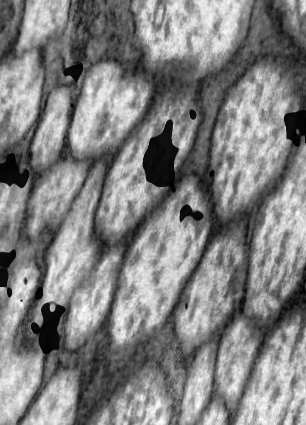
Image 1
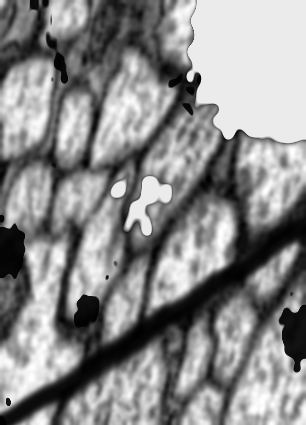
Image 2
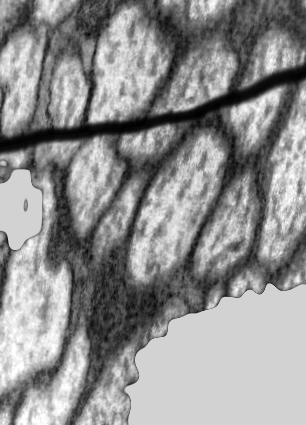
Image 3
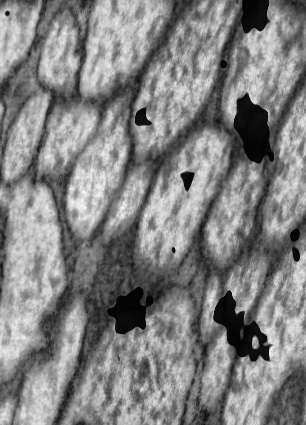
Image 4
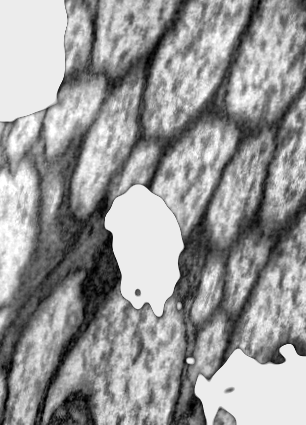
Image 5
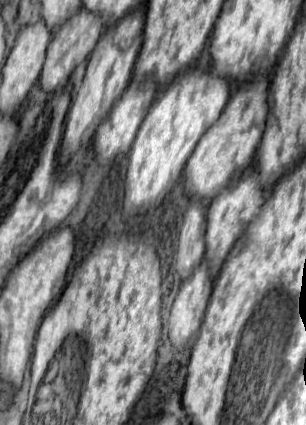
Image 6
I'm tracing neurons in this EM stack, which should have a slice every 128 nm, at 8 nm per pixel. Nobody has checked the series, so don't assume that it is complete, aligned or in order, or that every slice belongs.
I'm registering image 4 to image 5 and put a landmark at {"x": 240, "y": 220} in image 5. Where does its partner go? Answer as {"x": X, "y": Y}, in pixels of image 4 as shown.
{"x": 238, "y": 211}

